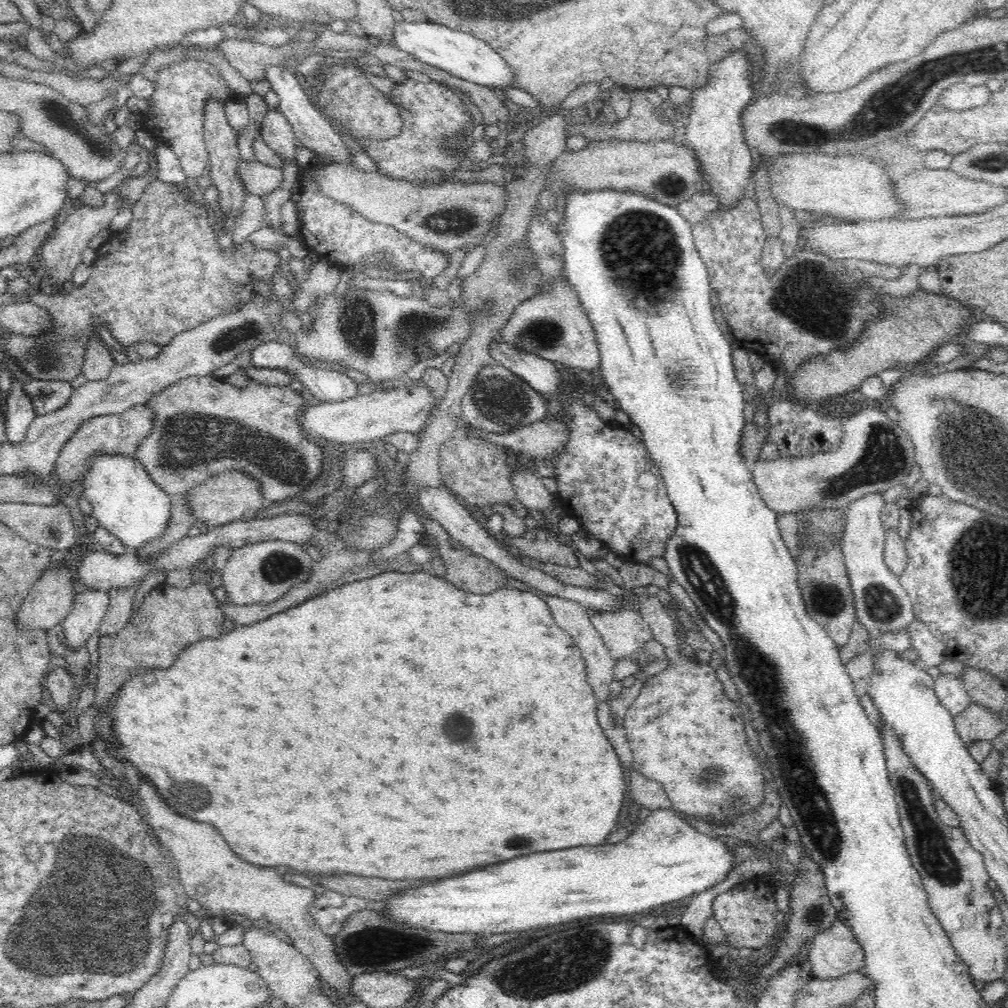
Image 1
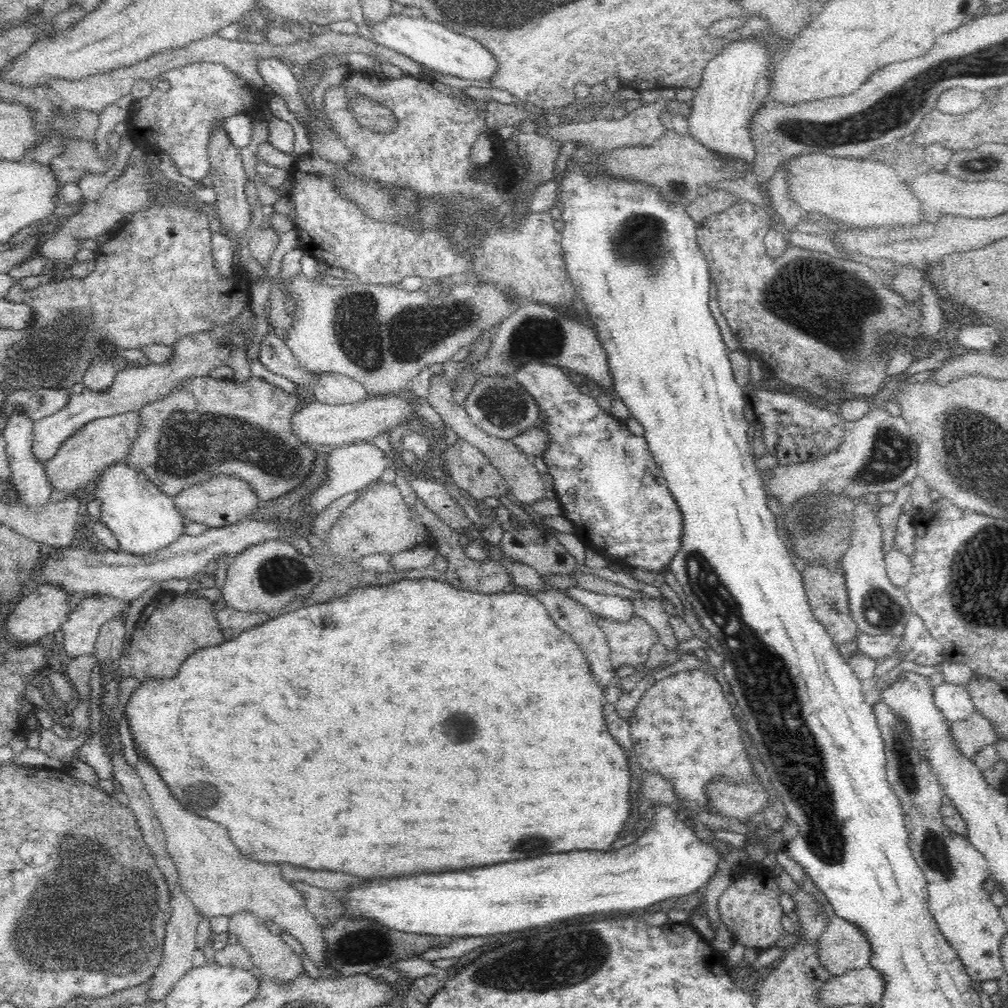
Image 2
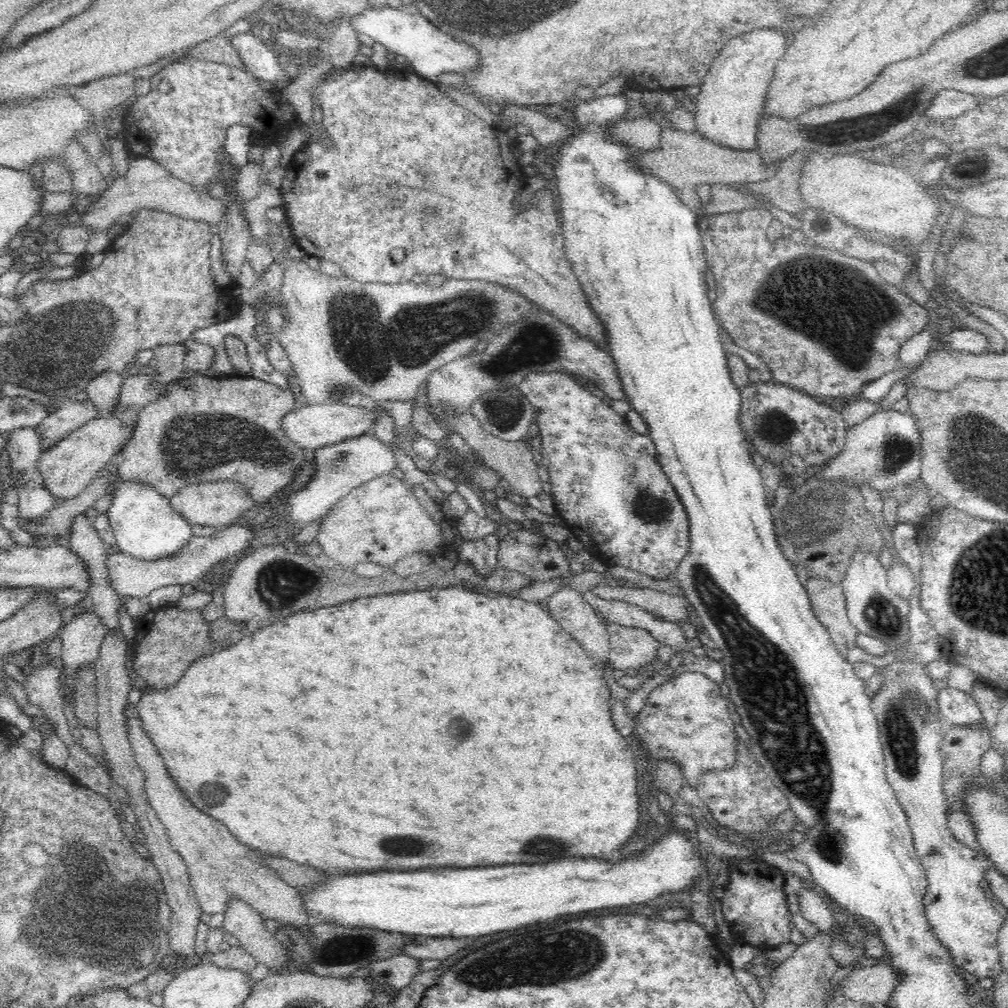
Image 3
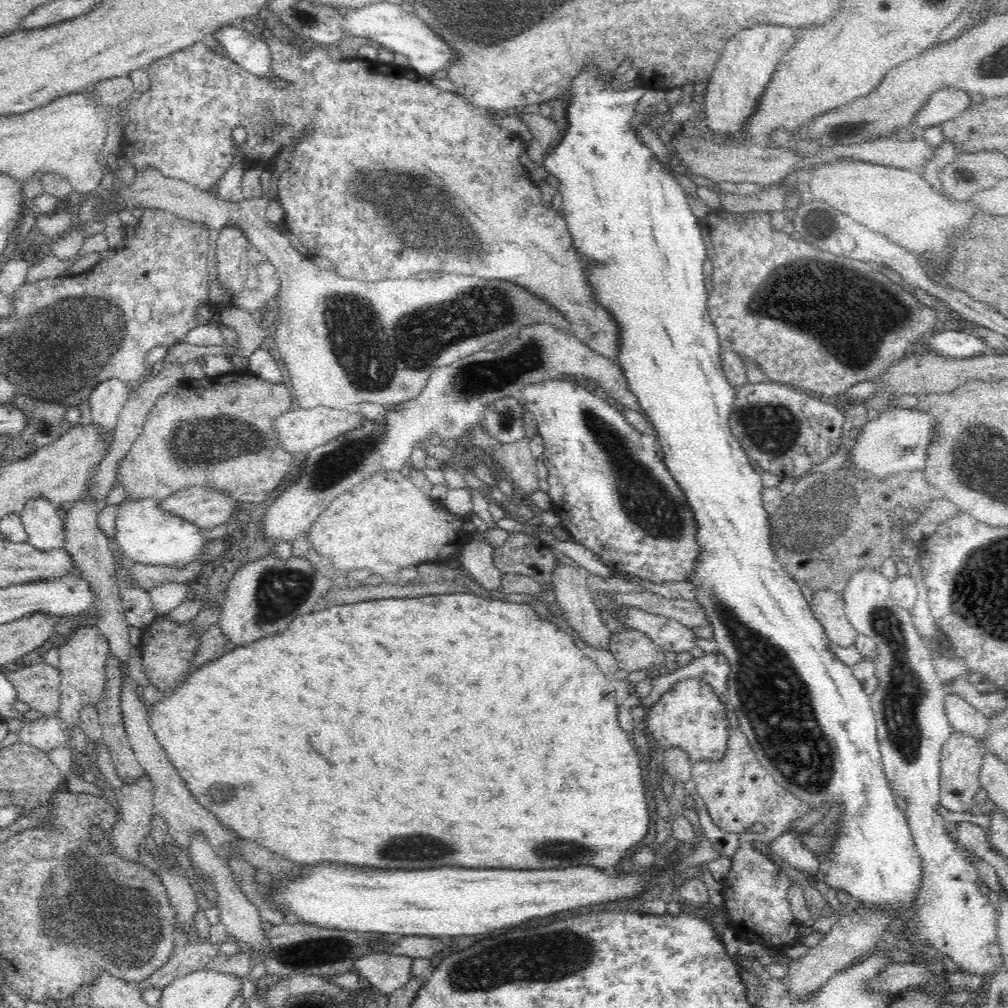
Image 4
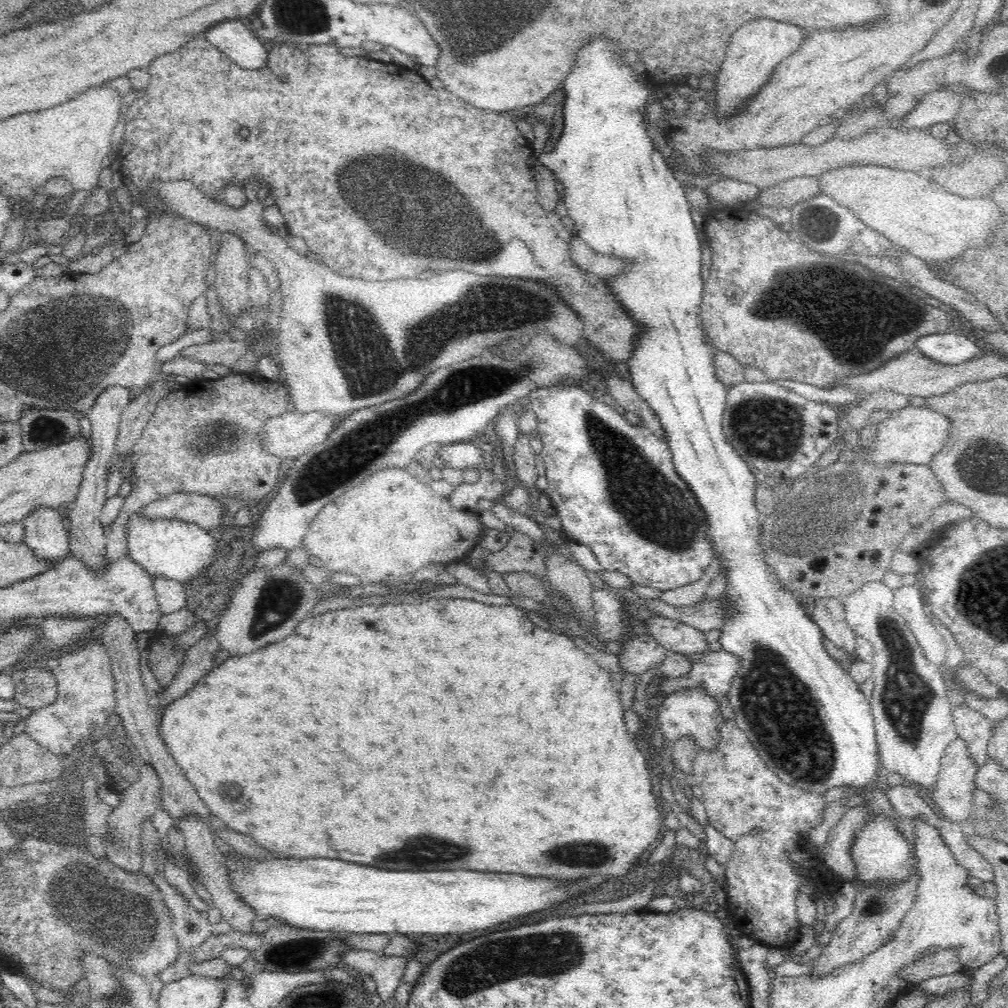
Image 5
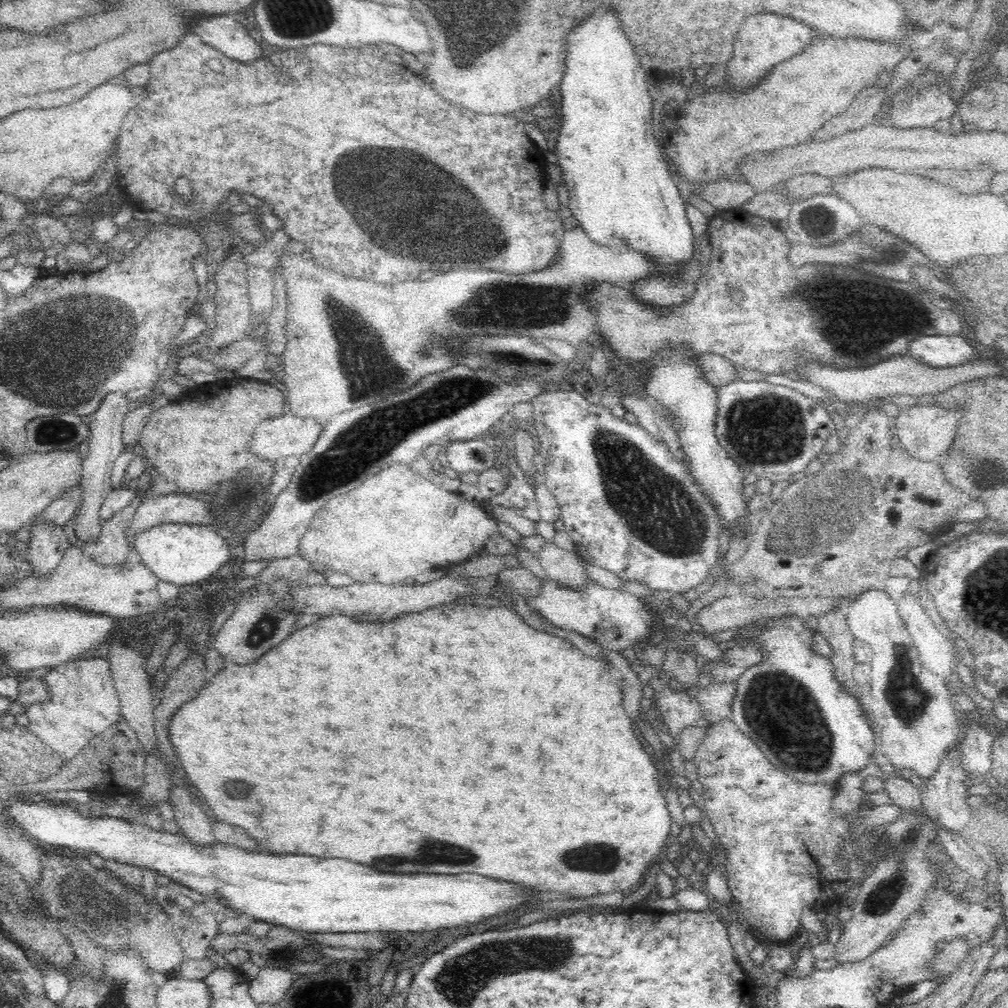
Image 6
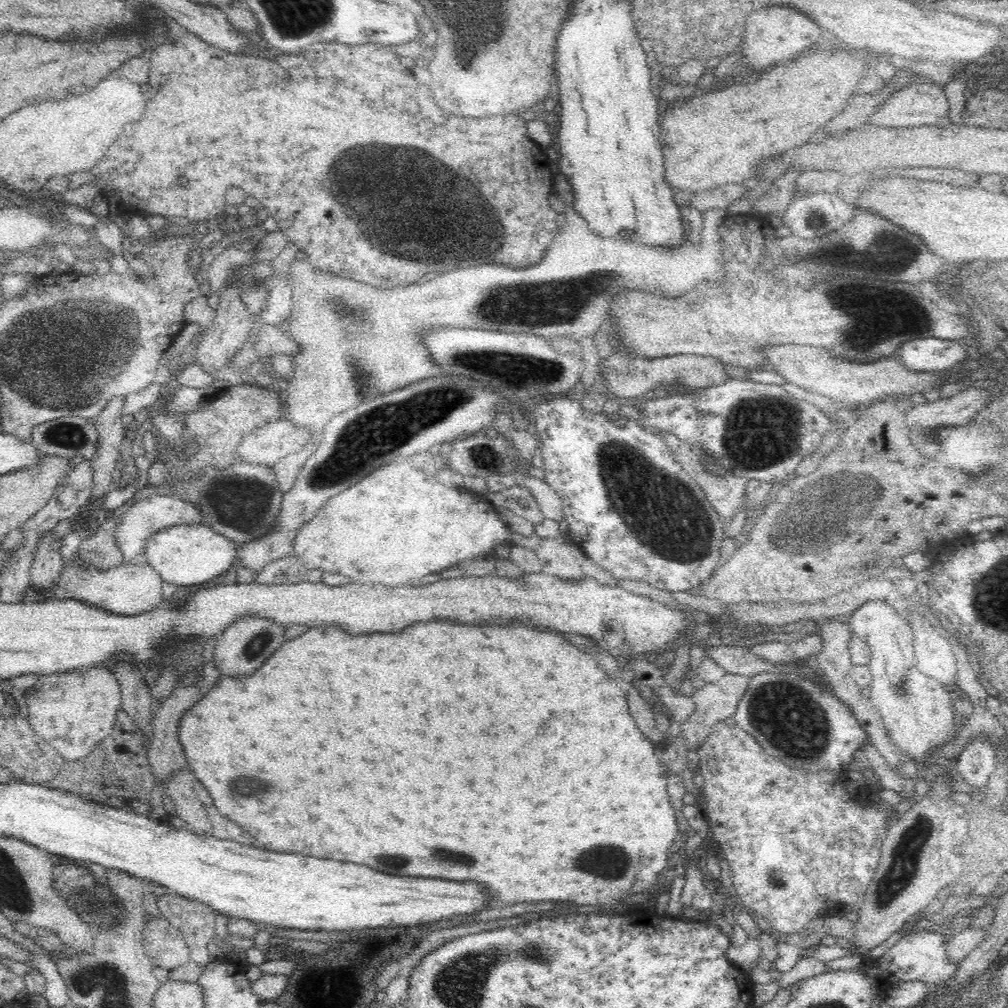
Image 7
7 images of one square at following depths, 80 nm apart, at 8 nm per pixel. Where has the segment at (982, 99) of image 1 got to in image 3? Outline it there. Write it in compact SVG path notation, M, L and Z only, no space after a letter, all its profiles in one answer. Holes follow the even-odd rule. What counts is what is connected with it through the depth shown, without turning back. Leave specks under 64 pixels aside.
M942 89L936 93L930 106L925 110L924 117L954 118L979 105L978 96L964 91Z

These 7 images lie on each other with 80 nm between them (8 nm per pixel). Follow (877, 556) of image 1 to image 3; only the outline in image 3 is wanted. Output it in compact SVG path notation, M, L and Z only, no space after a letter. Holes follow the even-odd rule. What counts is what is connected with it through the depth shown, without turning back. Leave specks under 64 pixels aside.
M861 549L857 551L843 580L845 607L848 618L857 631L872 638L881 638L887 644L887 652L898 650L904 642L910 640L908 627L909 601L897 596L888 584L888 570L884 569L876 555Z

